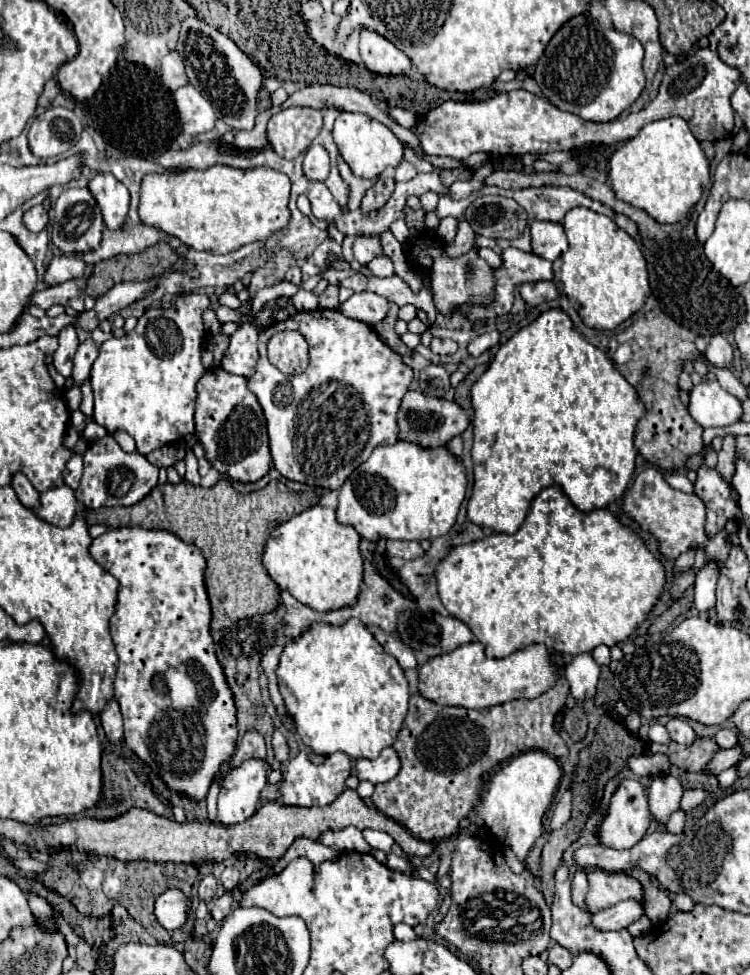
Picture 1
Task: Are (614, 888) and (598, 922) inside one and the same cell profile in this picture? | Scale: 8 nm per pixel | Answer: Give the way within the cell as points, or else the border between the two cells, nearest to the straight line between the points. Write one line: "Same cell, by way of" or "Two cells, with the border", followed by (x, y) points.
Two cells, with the border (593, 914), (596, 914), (601, 910), (606, 910), (607, 908), (612, 908), (615, 904), (621, 903), (623, 900), (635, 899), (638, 901), (642, 901)

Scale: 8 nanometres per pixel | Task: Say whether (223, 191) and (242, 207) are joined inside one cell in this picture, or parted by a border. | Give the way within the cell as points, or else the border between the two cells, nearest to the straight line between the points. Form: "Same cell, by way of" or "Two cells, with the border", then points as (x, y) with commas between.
Same cell, by way of (231, 203)

